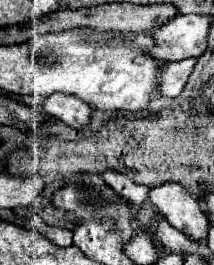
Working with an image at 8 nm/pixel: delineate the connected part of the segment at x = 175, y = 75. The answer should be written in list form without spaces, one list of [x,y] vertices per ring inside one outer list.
[[[185,59],[185,61],[177,61],[177,63],[167,63],[163,67],[161,73],[161,85],[159,85],[159,93],[167,95],[167,97],[179,97],[179,93],[183,91],[193,67],[195,67],[197,59]]]

